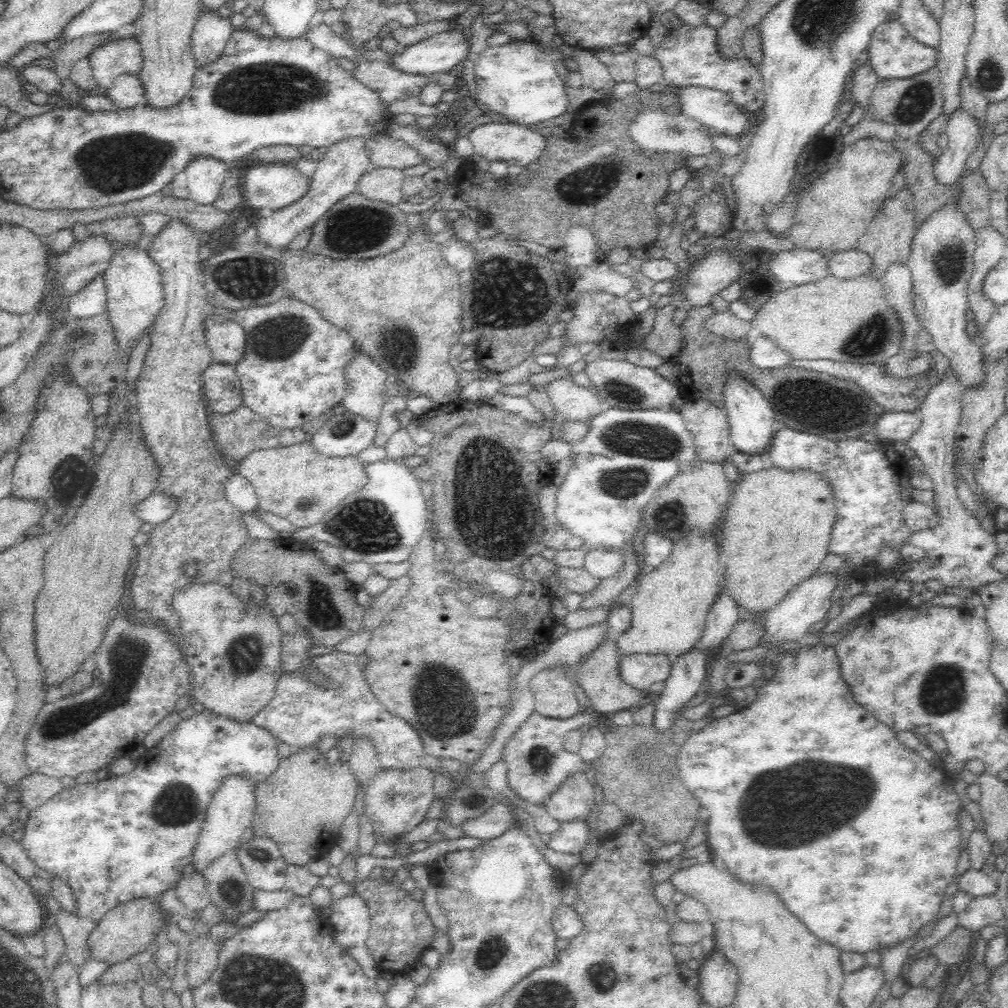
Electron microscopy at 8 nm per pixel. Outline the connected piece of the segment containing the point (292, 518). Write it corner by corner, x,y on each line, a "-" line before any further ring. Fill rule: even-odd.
308,440
294,446
255,450
237,464
235,474
245,478
254,487
257,508
286,519
296,528
320,522
344,496
360,490
366,482
361,462
354,458
330,458
318,454

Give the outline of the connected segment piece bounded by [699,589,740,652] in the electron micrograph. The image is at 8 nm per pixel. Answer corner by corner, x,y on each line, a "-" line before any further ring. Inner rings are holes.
720,589
708,611
699,647
708,652
718,650
740,621
738,613
736,603
724,593
724,590

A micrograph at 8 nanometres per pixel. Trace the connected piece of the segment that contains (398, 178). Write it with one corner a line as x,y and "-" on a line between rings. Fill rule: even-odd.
376,167
358,179
356,192
366,199
383,201
397,206
402,200
402,184
405,172

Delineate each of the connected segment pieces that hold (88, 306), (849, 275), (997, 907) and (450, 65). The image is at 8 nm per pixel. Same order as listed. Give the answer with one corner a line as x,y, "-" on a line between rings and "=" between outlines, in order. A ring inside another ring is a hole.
97,277
81,291
76,292
67,300
66,316
76,320
92,318
102,312
107,312
107,294
104,278
=
853,248
826,255
828,275
838,279
852,279
867,275
872,264
870,257
=
993,895
973,898
966,910
957,916
957,926
968,930
980,930
986,926
1001,922
1003,909
1000,902
=
455,25
454,29
436,32
416,44
394,51
386,58
386,61
389,62
392,68
406,74
415,74
416,76
432,76
432,74
457,70
464,65
464,57
468,52
467,41
470,37
469,32
460,32
458,27

